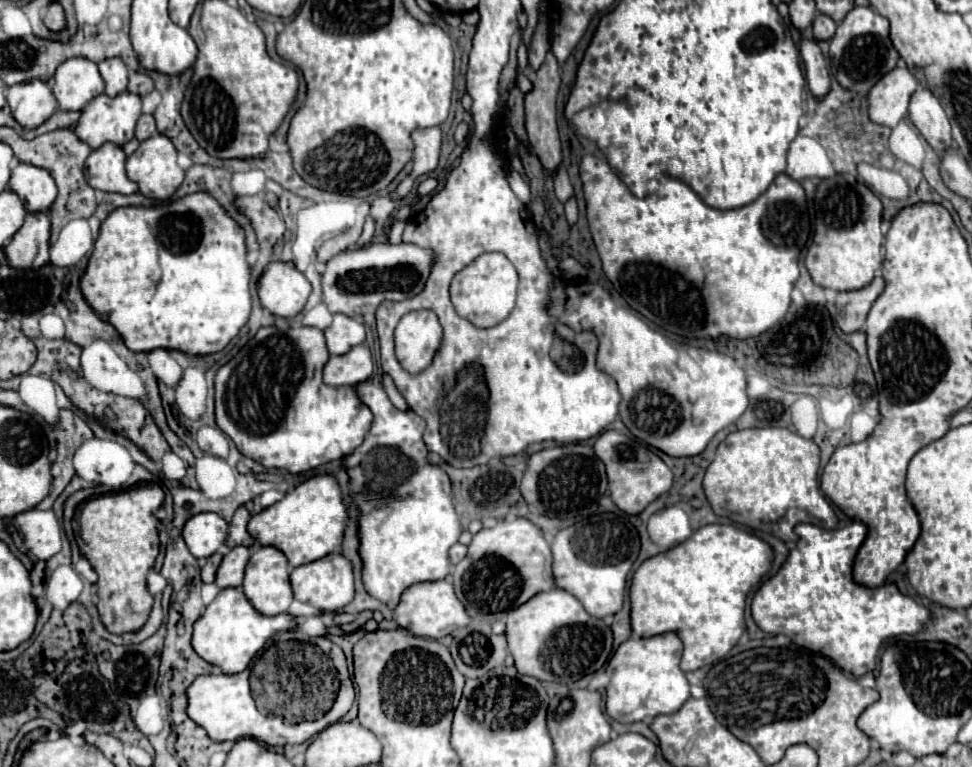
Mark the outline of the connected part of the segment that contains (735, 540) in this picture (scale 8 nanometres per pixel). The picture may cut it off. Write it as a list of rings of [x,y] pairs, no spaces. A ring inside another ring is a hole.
[[[707,524],[699,530],[693,532],[693,536],[689,540],[685,540],[683,544],[667,550],[667,552],[661,552],[653,558],[647,558],[635,572],[633,576],[633,584],[631,584],[631,628],[633,628],[633,634],[637,636],[643,636],[643,638],[651,638],[651,636],[657,636],[657,634],[663,634],[663,632],[675,632],[681,640],[683,640],[683,658],[681,658],[681,670],[683,672],[691,672],[691,670],[697,670],[701,666],[711,666],[715,662],[719,662],[721,658],[725,658],[729,654],[729,650],[739,642],[739,638],[747,632],[747,626],[745,626],[745,604],[747,604],[747,594],[769,574],[771,570],[771,564],[773,564],[773,548],[763,542],[759,536],[755,534],[749,534],[733,524]]]

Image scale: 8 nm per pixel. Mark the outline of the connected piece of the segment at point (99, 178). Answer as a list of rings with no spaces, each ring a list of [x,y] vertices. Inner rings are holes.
[[[113,142],[93,150],[85,160],[89,186],[103,192],[119,192],[119,194],[137,192],[137,184],[129,180],[129,176],[125,174],[125,160],[127,156],[123,148]]]

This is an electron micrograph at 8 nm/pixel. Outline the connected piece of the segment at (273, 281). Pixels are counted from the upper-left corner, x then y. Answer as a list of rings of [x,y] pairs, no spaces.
[[[271,262],[259,280],[257,292],[261,304],[271,314],[295,318],[311,294],[311,284],[305,274],[295,268],[295,264]]]

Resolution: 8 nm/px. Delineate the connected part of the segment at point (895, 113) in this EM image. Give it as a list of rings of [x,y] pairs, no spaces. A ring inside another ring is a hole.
[[[893,68],[869,92],[869,118],[881,126],[897,126],[907,118],[909,102],[919,82],[907,68]]]

